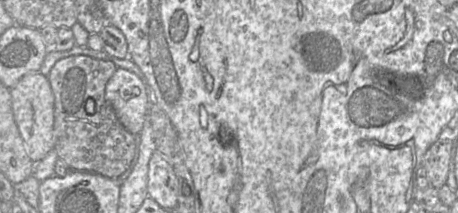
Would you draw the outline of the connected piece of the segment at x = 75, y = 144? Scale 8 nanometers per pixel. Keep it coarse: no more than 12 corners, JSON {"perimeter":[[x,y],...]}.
{"perimeter":[[87,55],[47,75],[54,150],[72,170],[117,178],[137,137],[105,88],[117,66]]}

